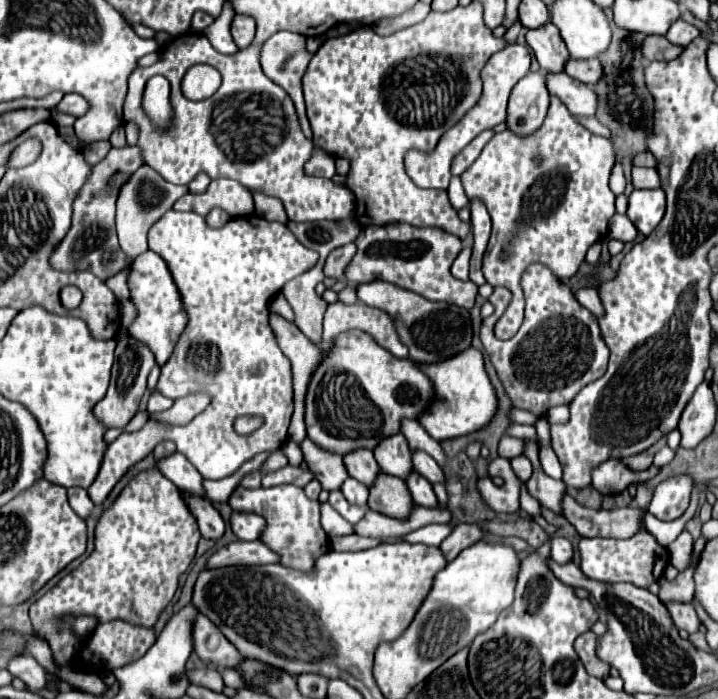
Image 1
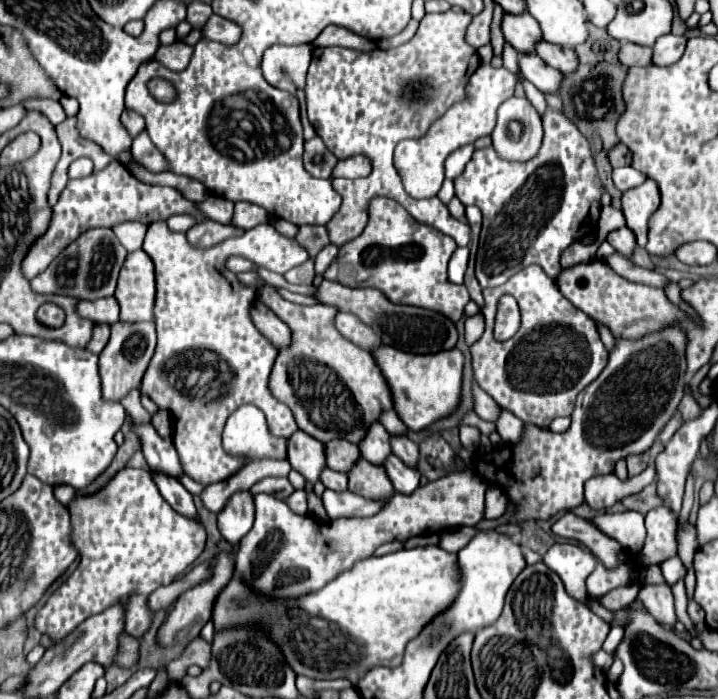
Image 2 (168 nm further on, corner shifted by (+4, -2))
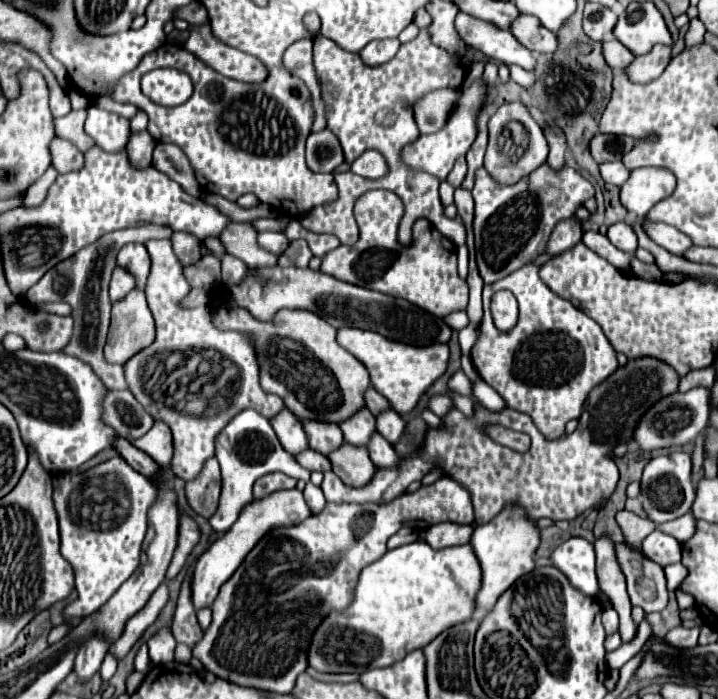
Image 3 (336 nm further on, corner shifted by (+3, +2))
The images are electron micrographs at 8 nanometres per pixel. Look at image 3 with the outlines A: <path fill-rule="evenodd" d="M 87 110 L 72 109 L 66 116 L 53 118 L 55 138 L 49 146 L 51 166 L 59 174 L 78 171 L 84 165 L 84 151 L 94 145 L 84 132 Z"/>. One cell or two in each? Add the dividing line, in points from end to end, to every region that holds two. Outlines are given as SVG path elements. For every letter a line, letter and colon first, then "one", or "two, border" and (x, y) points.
A: two, border (55, 136), (58, 135), (70, 140), (82, 153)

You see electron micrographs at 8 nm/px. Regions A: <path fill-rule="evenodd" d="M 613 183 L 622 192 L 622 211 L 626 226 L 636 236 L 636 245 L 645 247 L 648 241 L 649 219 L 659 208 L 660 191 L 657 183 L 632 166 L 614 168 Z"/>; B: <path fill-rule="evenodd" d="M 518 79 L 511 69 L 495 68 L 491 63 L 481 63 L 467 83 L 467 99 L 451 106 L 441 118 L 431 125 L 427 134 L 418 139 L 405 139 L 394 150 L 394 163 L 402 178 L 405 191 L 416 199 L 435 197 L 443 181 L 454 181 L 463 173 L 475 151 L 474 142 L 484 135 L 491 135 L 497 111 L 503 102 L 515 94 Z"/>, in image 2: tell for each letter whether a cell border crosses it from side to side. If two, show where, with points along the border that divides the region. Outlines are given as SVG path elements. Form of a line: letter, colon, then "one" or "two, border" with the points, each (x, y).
A: two, border (648, 179), (639, 185), (626, 189), (622, 193)
B: two, border (472, 143), (461, 145), (444, 160), (443, 172), (446, 179)

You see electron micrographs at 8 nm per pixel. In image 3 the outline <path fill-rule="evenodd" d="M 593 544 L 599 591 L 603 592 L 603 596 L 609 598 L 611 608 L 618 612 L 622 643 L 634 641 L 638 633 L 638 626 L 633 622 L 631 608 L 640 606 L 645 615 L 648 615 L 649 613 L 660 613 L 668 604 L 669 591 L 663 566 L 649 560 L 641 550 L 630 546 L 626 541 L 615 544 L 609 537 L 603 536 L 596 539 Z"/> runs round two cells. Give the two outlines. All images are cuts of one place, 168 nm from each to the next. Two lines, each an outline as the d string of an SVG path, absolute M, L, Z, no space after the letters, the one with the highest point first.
M603 536L596 539L593 544L599 591L609 598L611 608L618 612L622 643L634 641L638 626L632 619L631 608L633 607L628 597L626 579L616 560L615 543L609 537Z
M626 541L615 544L615 553L620 570L623 571L626 579L628 597L630 598L632 607L640 606L644 610L645 615L660 613L664 610L668 604L669 591L663 566L649 560L646 555L643 555L641 550L630 546Z

